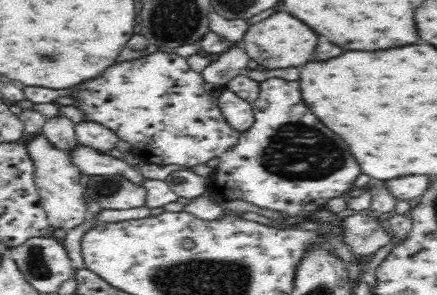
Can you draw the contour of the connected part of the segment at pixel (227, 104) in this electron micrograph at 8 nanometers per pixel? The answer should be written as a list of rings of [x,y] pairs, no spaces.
[[[227,87],[221,92],[217,100],[223,117],[233,129],[240,132],[251,129],[255,121],[252,104],[235,95],[235,92]]]

